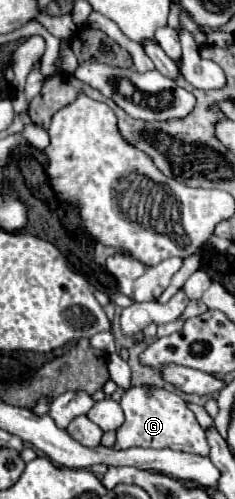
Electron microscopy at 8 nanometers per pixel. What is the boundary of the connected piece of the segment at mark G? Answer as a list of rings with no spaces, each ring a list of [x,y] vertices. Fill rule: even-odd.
[[[155,386],[129,388],[127,394],[121,398],[121,408],[125,412],[125,424],[117,430],[117,440],[113,444],[115,450],[143,446],[143,448],[173,448],[199,456],[209,454],[209,444],[205,440],[203,428],[199,426],[195,414],[187,408],[185,400],[175,392]]]

